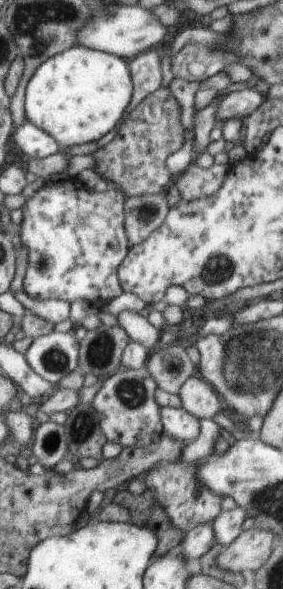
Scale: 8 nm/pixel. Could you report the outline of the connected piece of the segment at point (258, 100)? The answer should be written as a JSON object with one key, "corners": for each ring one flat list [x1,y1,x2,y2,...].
{"corners":[[242,88,227,94,217,108,216,122,220,126,228,119,234,117,244,119,264,102,266,96,256,88]]}

